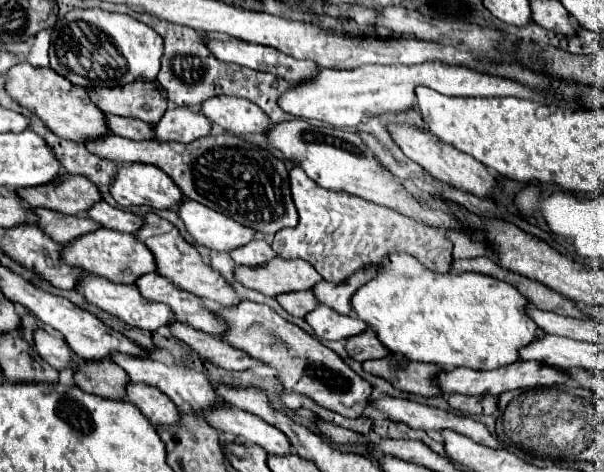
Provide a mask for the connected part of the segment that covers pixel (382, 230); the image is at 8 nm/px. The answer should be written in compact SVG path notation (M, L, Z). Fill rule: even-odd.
M293 167L291 173L291 195L299 211L299 225L293 229L281 229L275 233L271 247L283 259L305 259L317 273L331 283L343 283L357 269L369 263L379 263L387 253L405 251L417 257L427 269L437 273L451 271L453 265L453 243L443 231L421 225L381 205L363 201L349 193L327 191L311 181L301 167Z

